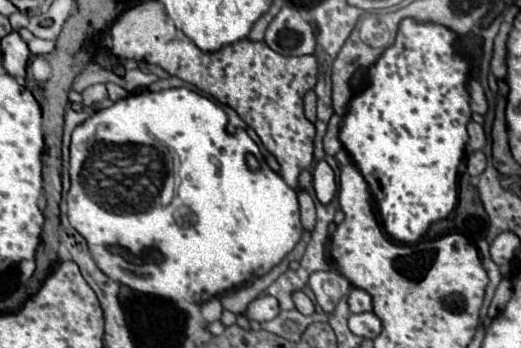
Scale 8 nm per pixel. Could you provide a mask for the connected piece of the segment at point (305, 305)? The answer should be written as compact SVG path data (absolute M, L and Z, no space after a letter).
M303 291L293 293L293 301L295 301L295 307L297 307L299 313L303 313L303 315L313 315L313 313L315 313L313 301L311 301Z

